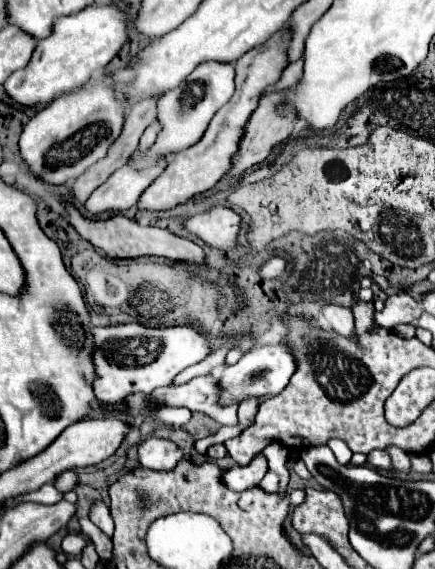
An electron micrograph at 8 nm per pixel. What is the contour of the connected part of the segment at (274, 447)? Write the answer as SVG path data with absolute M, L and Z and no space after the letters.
M274 442L268 445L263 451L268 463L269 470L274 470L280 478L278 493L283 496L289 482L289 471L285 464L289 457L290 450L283 444Z

